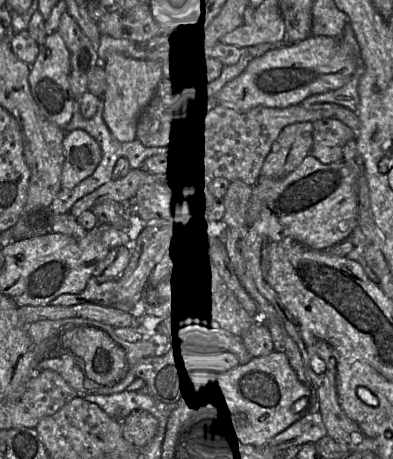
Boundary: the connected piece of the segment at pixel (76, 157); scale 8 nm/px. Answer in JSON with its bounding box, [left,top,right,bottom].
[61,129,102,189]

